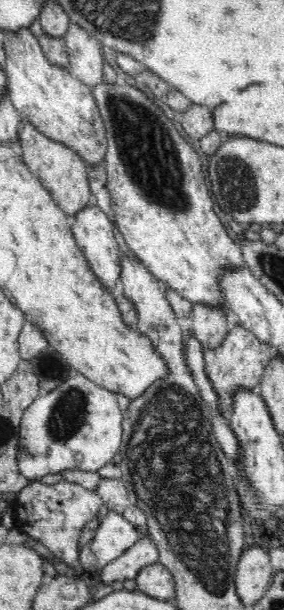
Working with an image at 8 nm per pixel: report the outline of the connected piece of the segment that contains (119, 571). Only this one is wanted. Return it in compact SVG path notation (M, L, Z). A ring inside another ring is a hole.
M143 534L140 540L127 549L121 557L103 567L98 579L103 585L135 579L143 567L157 562L159 562L157 544L149 538L149 535Z

